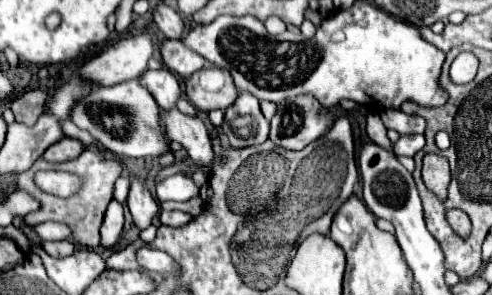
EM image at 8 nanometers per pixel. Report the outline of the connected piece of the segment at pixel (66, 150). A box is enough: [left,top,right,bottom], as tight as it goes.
[42,137,84,163]

